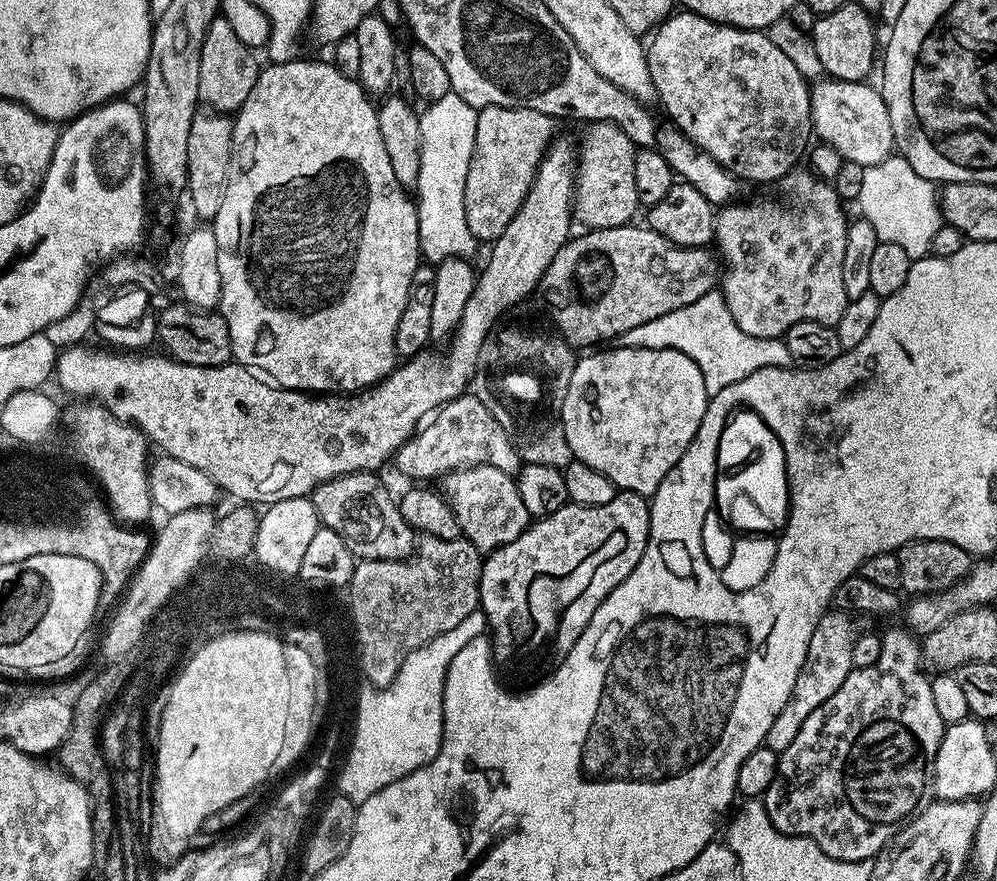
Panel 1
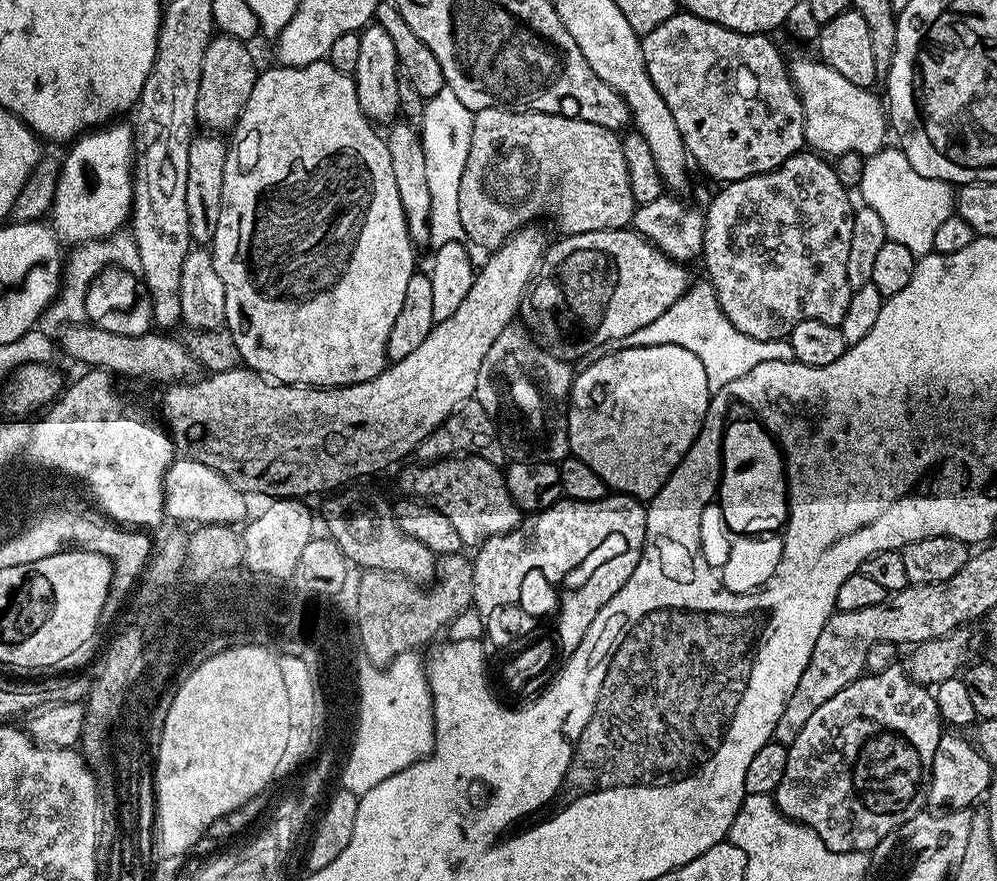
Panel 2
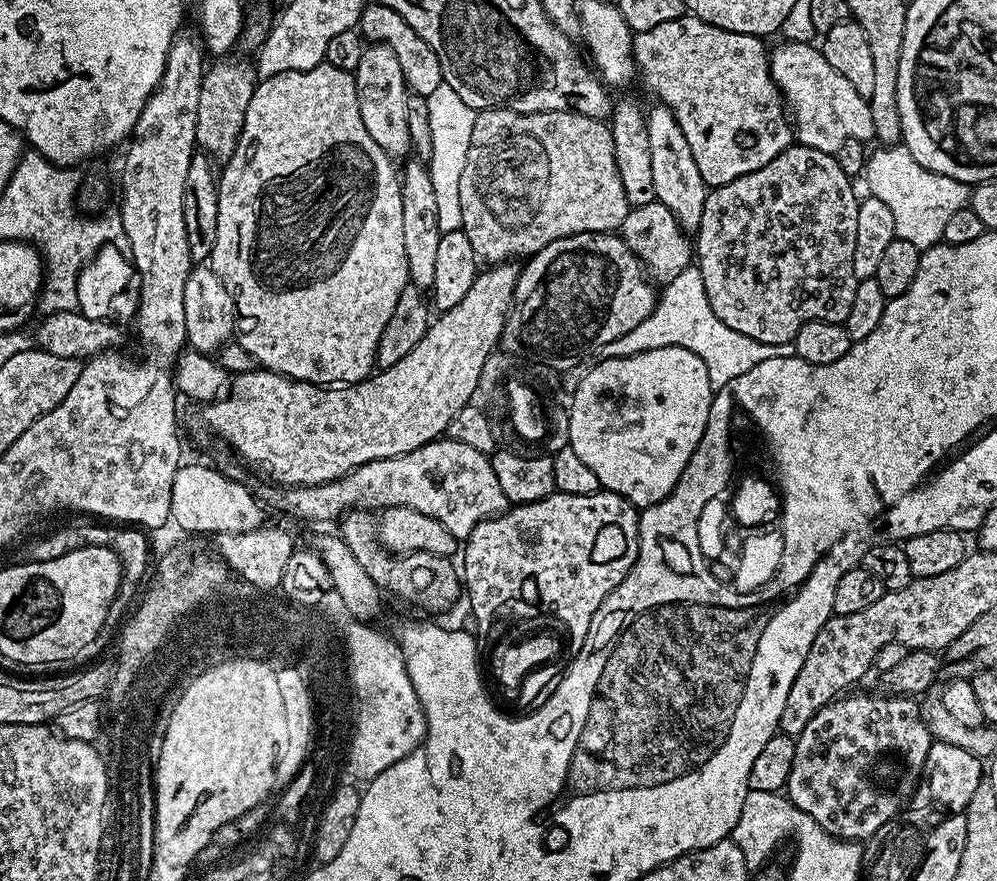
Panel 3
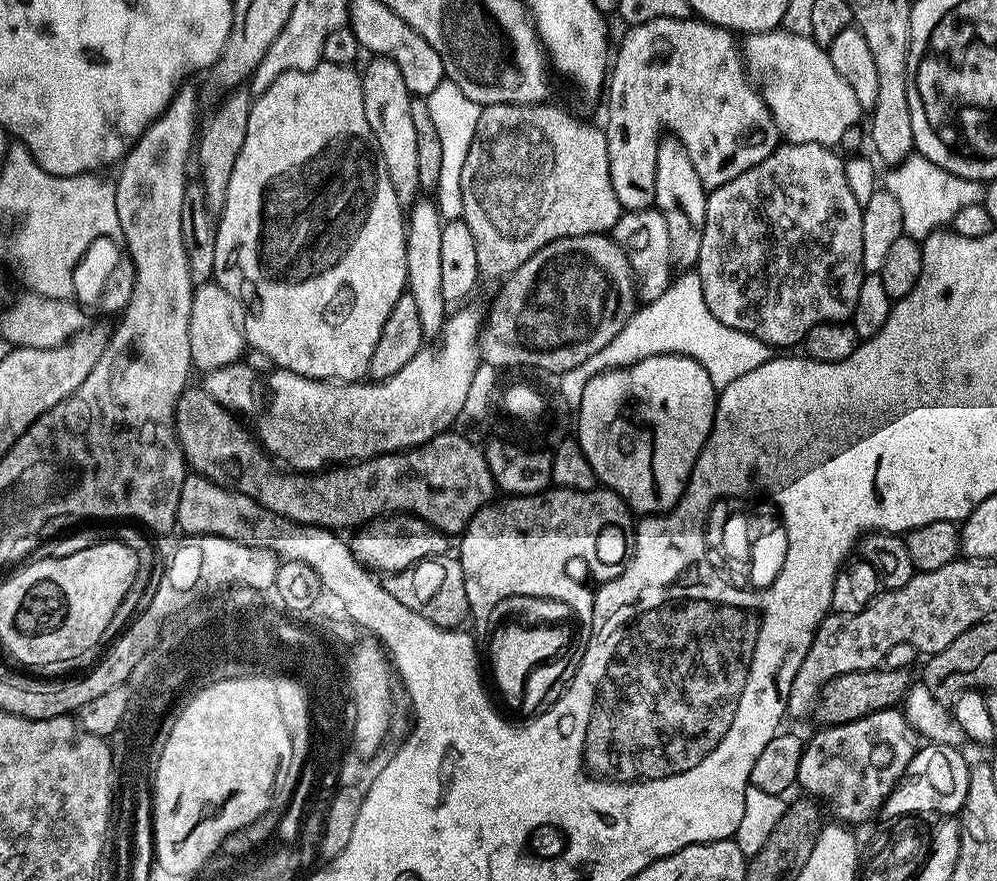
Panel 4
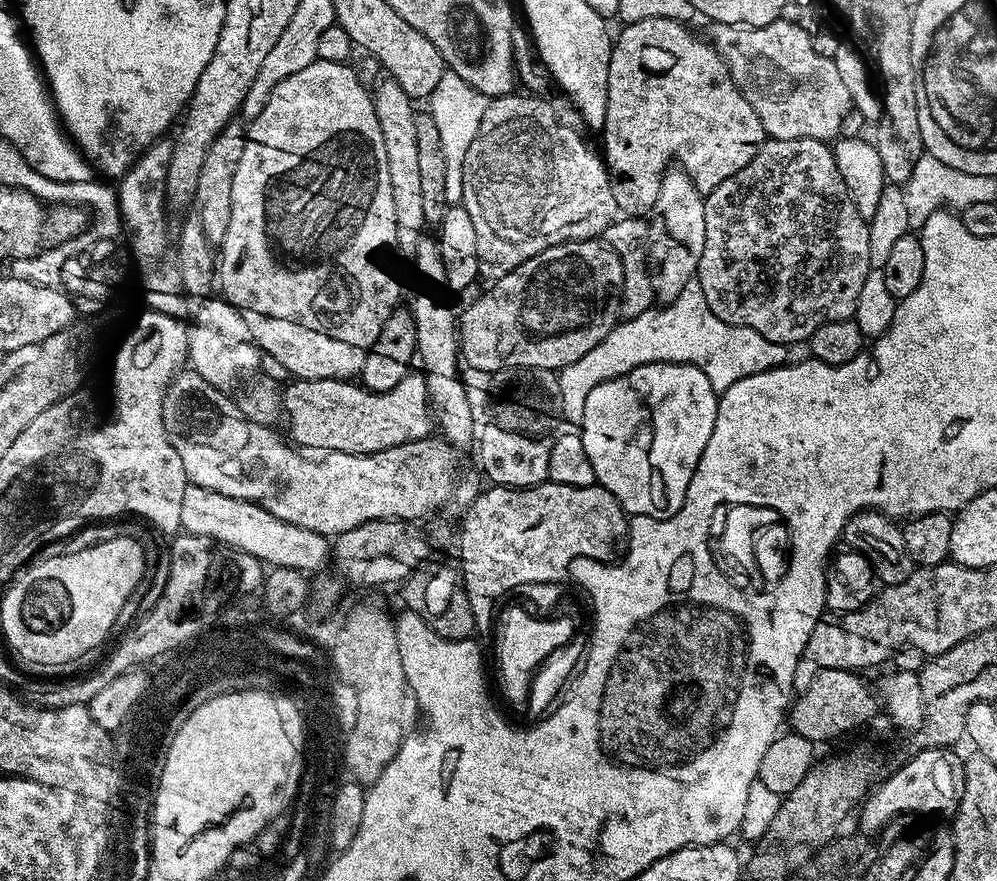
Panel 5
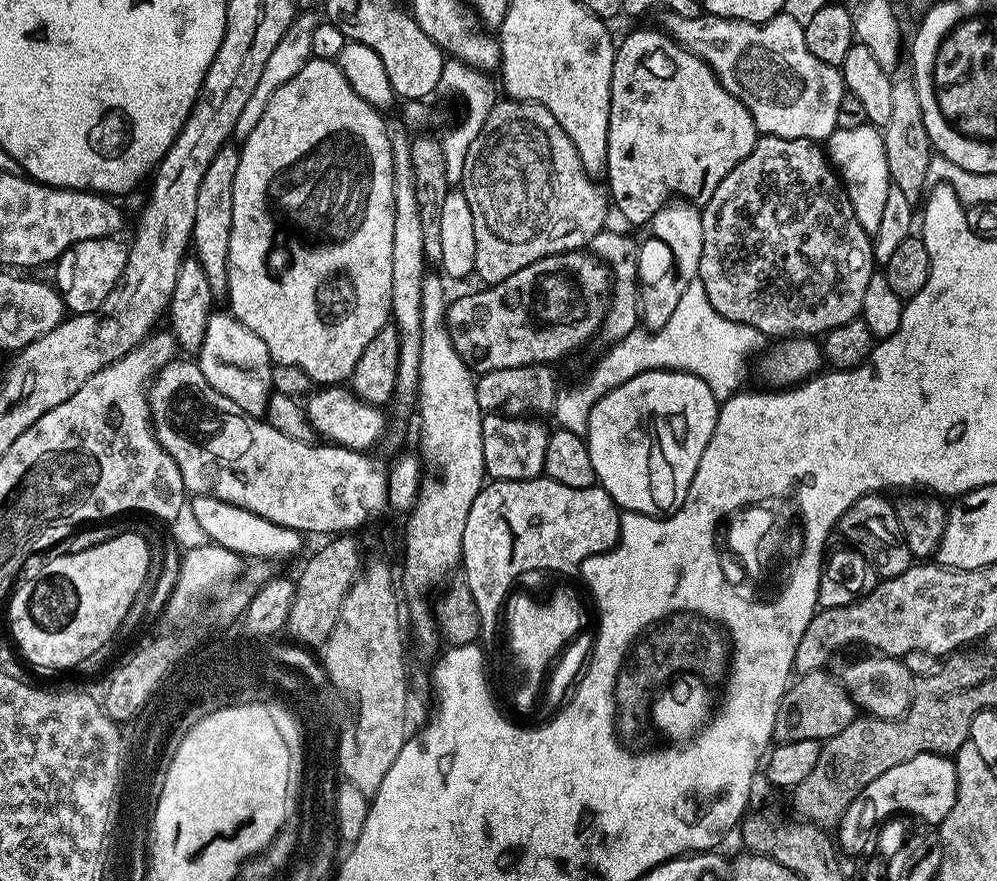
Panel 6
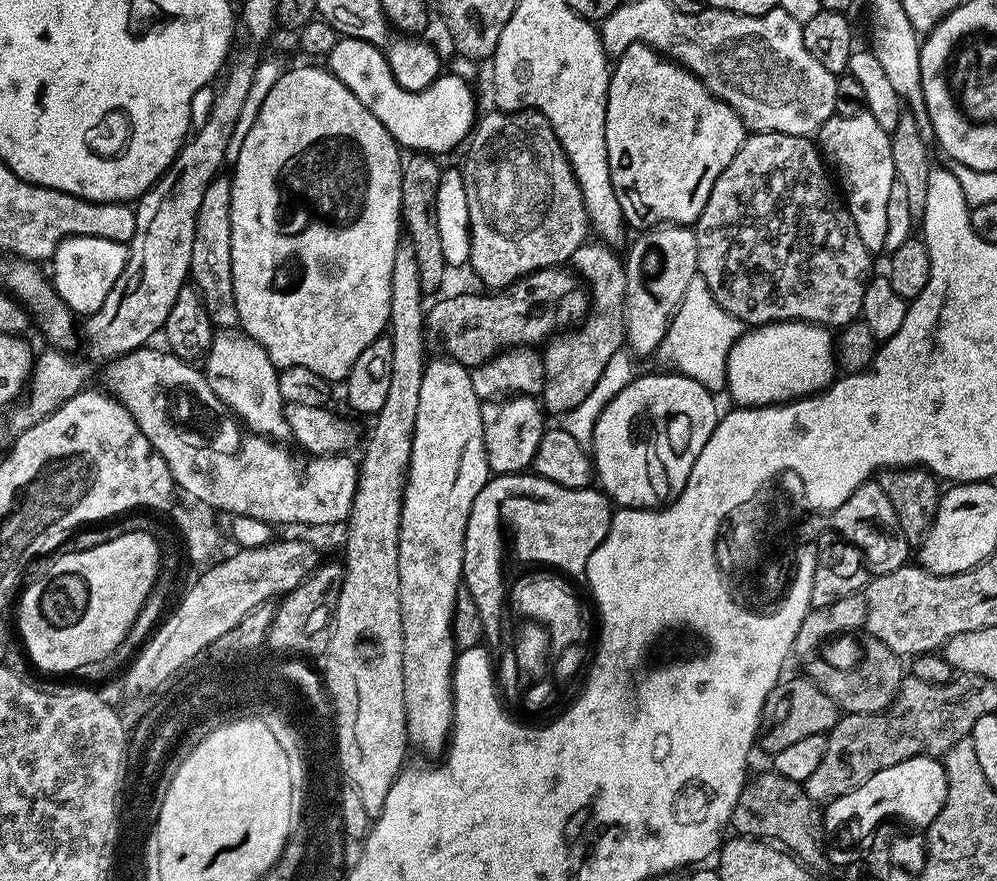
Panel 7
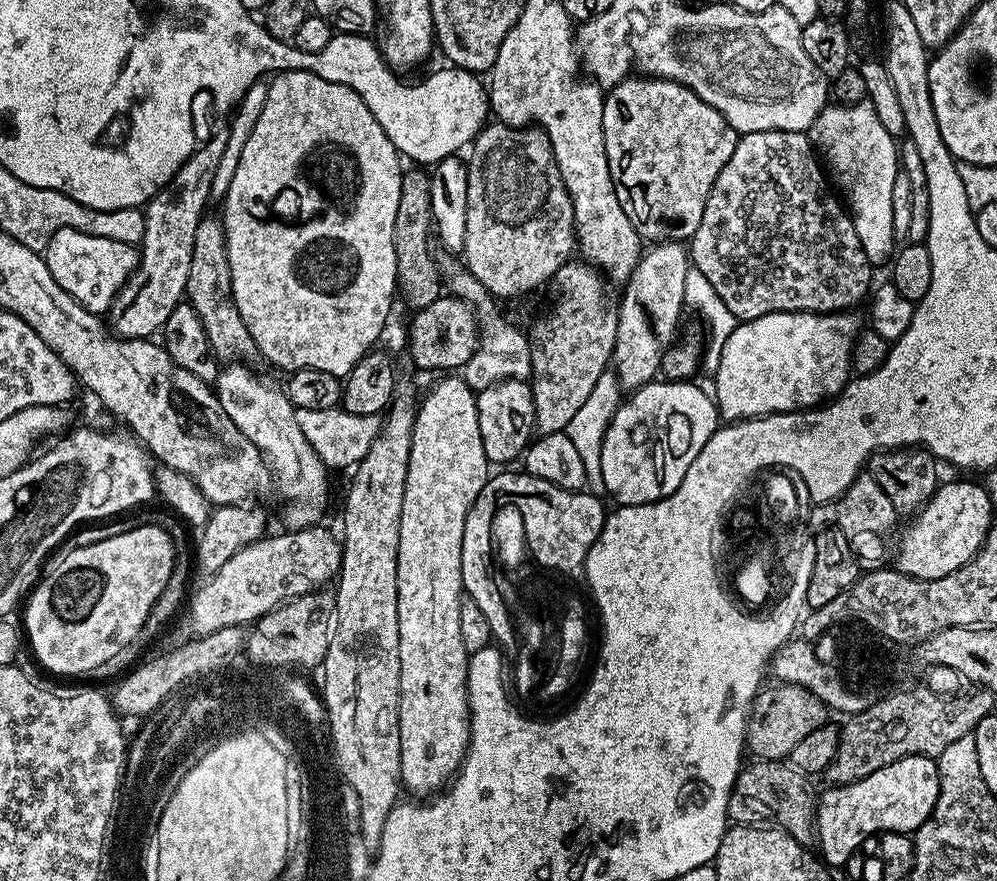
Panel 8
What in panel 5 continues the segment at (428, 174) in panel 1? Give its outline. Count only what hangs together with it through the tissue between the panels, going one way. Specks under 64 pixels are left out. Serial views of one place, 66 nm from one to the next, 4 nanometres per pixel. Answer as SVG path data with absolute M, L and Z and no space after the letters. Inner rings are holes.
M444 71L438 78L438 86L430 97L430 111L438 126L438 134L442 137L442 154L446 158L446 198L449 205L456 206L462 201L462 166L466 162L466 150L470 150L470 142L474 142L474 134L478 134L478 126L482 122L482 114L486 110L489 97L482 95L470 82L458 78L458 74Z

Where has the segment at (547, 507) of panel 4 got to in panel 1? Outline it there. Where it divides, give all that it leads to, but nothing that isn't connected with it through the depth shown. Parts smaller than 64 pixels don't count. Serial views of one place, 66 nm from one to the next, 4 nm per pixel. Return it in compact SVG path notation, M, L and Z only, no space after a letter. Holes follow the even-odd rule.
M620 490L617 491L616 497L614 497L613 500L606 502L606 506L582 506L581 504L569 502L563 504L558 510L554 510L554 514L539 517L535 522L529 523L525 532L518 534L518 538L514 538L514 542L510 542L501 548L495 548L493 552L489 552L483 557L484 565L482 566L482 574L480 575L480 608L487 610L489 613L492 611L507 612L507 614L510 614L517 609L517 606L527 604L530 597L528 597L524 588L526 588L526 584L530 582L530 578L534 576L534 572L548 572L548 574L554 574L554 576L566 576L566 574L570 574L570 578L572 578L572 588L576 588L576 590L572 590L574 594L582 592L582 590L588 586L588 594L596 594L597 602L598 598L605 600L605 598L607 598L607 596L611 594L630 573L632 573L634 566L638 566L638 562L646 550L646 542L648 541L648 523L650 522L650 514L648 513L649 507L649 501L645 499L645 497L639 496L636 492Z

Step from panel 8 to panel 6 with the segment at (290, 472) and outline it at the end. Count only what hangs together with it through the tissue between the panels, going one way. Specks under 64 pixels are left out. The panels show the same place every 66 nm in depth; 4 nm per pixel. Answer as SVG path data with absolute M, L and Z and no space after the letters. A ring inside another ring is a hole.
M213 311L206 322L206 338L198 353L198 363L206 382L234 402L248 416L257 418L267 413L268 399L273 391L271 370L273 359L266 350L266 342L237 320L231 311Z

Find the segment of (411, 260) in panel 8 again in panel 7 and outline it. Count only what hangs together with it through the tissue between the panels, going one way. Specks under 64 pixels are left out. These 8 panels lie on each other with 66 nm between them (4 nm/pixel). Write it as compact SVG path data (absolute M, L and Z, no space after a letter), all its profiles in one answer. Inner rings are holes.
M412 152L403 161L400 177L402 178L402 198L400 199L400 219L405 233L412 235L410 246L418 262L418 278L421 293L436 292L444 280L446 265L442 254L442 238L438 238L435 203L438 198L438 182L442 171L436 165L437 157L423 152Z

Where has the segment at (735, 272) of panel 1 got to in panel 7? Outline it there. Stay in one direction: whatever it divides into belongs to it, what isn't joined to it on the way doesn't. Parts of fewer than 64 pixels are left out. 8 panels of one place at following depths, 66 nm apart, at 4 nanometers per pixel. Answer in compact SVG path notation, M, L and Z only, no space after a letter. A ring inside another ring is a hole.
M758 132L749 135L744 145L730 158L730 166L722 170L718 182L714 182L714 190L710 190L710 198L695 222L696 233L696 267L698 274L706 282L710 294L735 320L744 326L773 324L779 320L806 320L810 324L825 326L845 326L861 315L862 298L866 294L866 286L873 275L873 257L862 246L862 238L858 238L858 226L854 226L854 218L850 218L848 209L837 189L833 177L818 151L817 145L807 136L782 134L781 132Z

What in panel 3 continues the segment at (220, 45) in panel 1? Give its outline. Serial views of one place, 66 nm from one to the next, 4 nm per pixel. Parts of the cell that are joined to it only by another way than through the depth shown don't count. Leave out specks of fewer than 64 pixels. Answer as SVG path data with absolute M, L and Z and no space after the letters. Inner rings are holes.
M236 54L212 63L205 67L202 94L198 94L196 146L209 160L223 166L228 163L240 141L242 126L246 122L246 106L250 106L250 98L254 98L258 77L253 61L239 60Z

